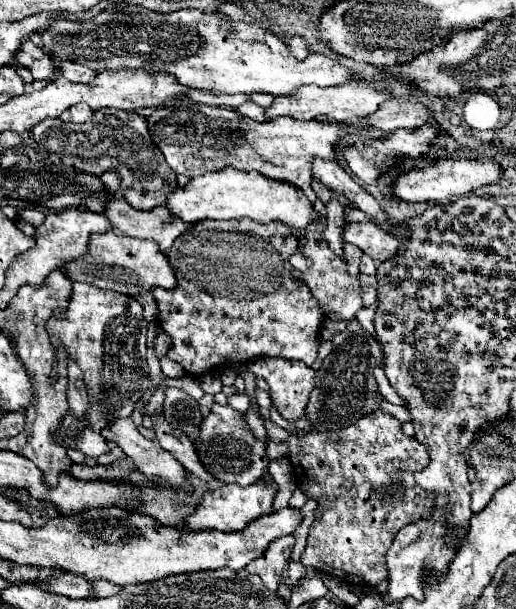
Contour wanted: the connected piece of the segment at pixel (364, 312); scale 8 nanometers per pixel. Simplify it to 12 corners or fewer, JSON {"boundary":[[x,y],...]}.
{"boundary":[[377,304],[369,308],[361,308],[357,312],[357,322],[369,330],[373,330],[373,314],[377,310]]}

